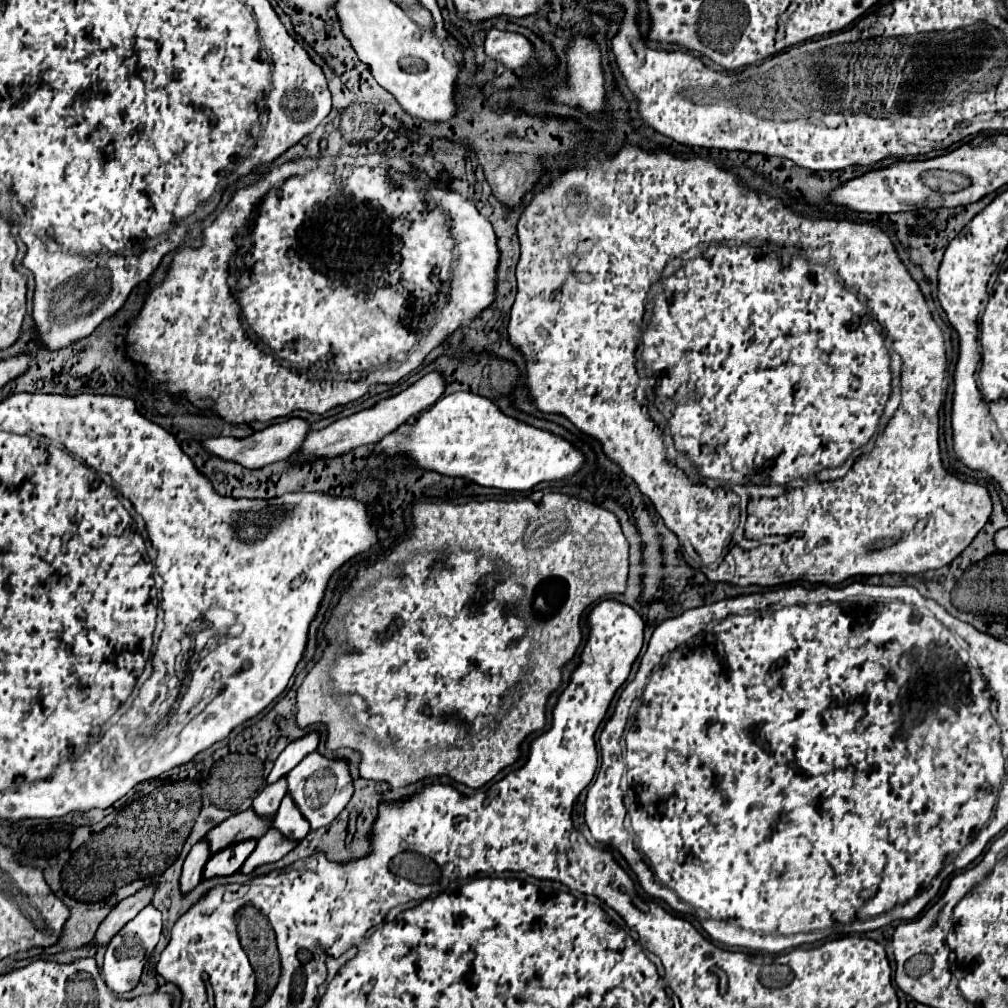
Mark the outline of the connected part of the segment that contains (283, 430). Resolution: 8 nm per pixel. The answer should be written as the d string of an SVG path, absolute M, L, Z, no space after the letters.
M287 419L283 423L269 425L267 429L257 431L247 439L215 437L215 439L201 441L201 447L209 455L215 455L215 457L219 457L223 461L233 461L233 463L237 463L237 465L241 465L245 469L261 469L265 465L271 465L271 463L277 463L277 461L283 461L283 459L291 457L293 451L305 441L307 433L309 433L309 423L307 421L303 421L303 419Z

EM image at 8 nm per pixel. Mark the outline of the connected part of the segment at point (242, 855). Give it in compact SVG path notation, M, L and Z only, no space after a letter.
M245 841L237 843L237 847L227 847L225 851L219 851L217 855L209 857L209 863L203 869L203 879L211 877L227 877L239 871L239 867L245 863L245 859L253 853L257 841Z

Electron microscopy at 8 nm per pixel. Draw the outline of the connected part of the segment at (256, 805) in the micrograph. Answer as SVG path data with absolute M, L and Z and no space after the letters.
M285 777L279 779L277 783L273 785L267 785L255 799L253 799L253 811L259 815L259 817L275 817L277 809L279 809L279 803L281 799L285 797Z

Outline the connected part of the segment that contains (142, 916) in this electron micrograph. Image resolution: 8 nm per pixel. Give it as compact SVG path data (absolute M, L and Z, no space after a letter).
M147 905L145 909L141 909L137 913L137 917L131 919L127 923L127 927L123 927L115 935L115 939L107 947L105 965L103 965L103 979L113 993L117 993L117 995L127 993L139 983L143 967L145 967L149 955L153 953L155 945L159 943L159 937L161 937L161 913L153 905Z

